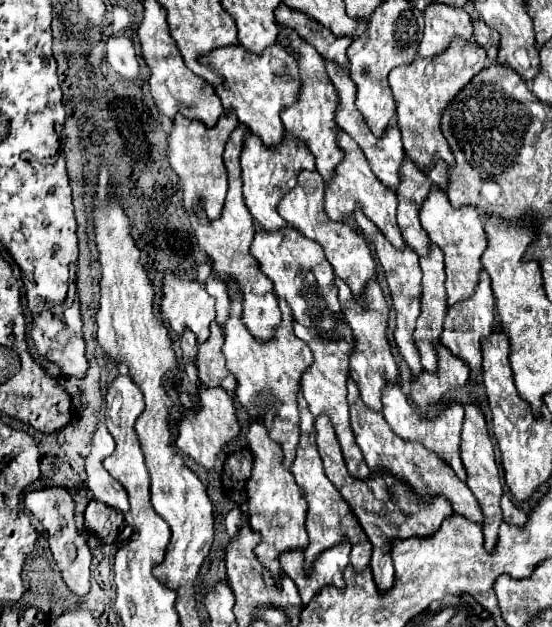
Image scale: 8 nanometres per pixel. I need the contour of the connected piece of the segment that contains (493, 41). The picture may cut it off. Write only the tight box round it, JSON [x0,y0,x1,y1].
[473,20,499,62]

